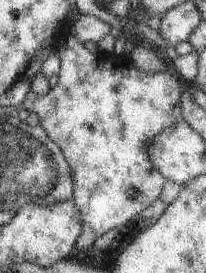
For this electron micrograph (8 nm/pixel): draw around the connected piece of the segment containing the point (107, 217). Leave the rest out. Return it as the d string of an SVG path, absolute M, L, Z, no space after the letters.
M72 34L58 43L57 51L60 58L57 84L43 95L30 91L19 107L39 116L40 125L49 133L51 140L62 148L71 168L74 168L74 203L82 215L82 232L76 253L88 250L108 230L123 226L127 220L161 198L166 177L155 168L147 149L149 142L159 132L181 121L183 86L174 73L143 72L135 68L125 54L115 55L101 50L91 53Z

